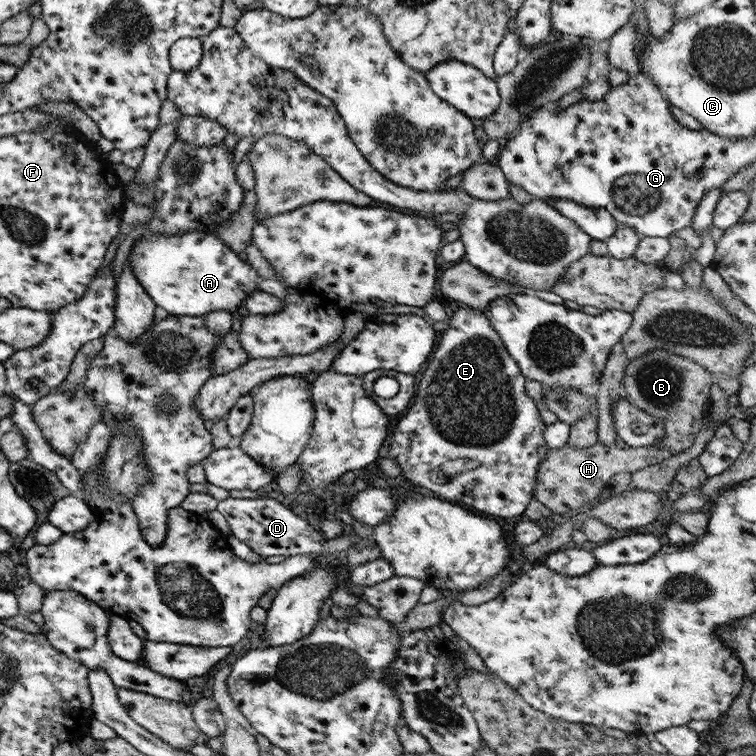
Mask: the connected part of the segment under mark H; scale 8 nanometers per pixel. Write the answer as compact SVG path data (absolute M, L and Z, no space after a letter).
M597 442L589 448L573 448L568 444L561 448L548 449L548 453L539 463L532 499L545 510L553 514L554 519L567 515L592 500L596 501L602 489L608 487L608 482L617 472L634 473L642 468L663 462L665 453L657 446L618 448L615 445L605 446Z

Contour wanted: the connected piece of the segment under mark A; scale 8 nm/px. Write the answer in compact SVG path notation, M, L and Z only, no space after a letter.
M143 233L130 248L128 266L147 296L171 315L201 316L216 310L232 314L252 290L259 289L255 270L211 233Z

